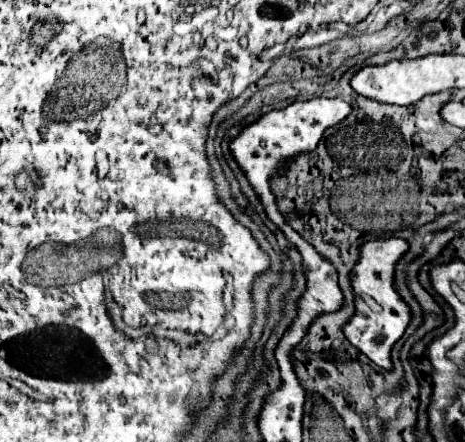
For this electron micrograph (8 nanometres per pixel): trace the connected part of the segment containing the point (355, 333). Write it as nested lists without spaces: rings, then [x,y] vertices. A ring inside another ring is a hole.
[[[398,237],[388,239],[372,239],[360,247],[360,259],[352,269],[350,281],[356,291],[356,313],[354,317],[344,325],[344,335],[348,341],[358,347],[362,353],[366,353],[376,365],[380,365],[386,371],[392,371],[392,359],[390,351],[394,343],[404,335],[406,327],[412,321],[412,311],[406,305],[406,301],[400,297],[400,293],[394,287],[394,267],[408,251],[408,241]],[[368,297],[378,303],[376,309],[368,305]]]

